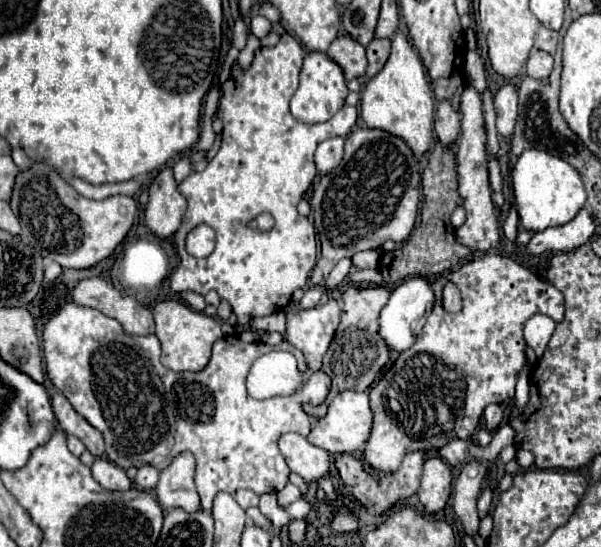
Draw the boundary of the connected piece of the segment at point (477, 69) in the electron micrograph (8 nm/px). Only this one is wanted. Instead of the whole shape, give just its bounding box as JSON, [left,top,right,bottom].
[465,52,487,96]

